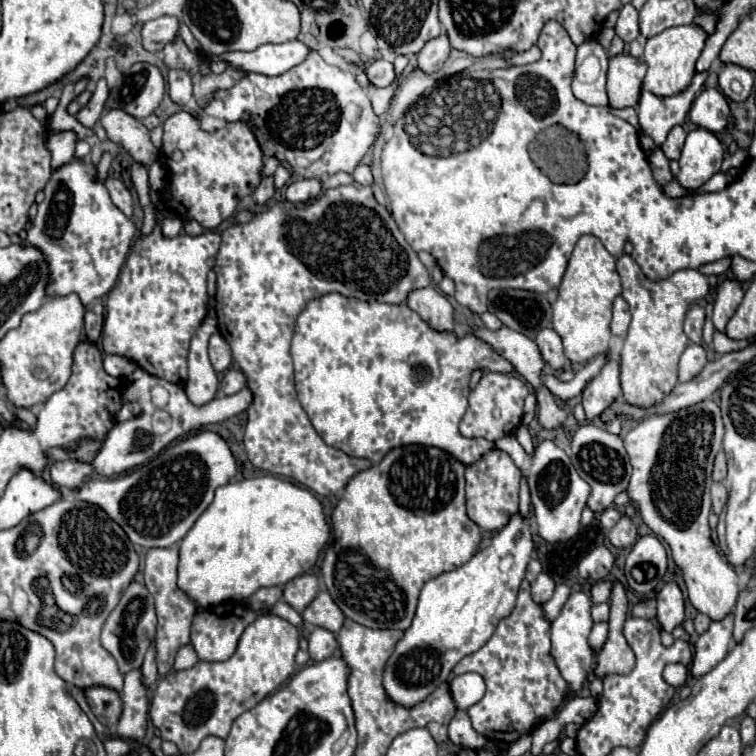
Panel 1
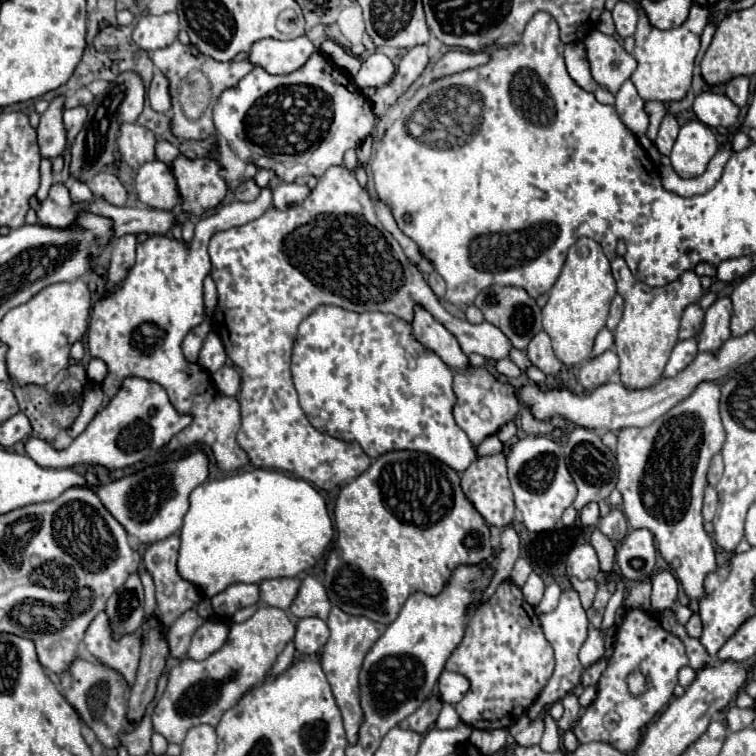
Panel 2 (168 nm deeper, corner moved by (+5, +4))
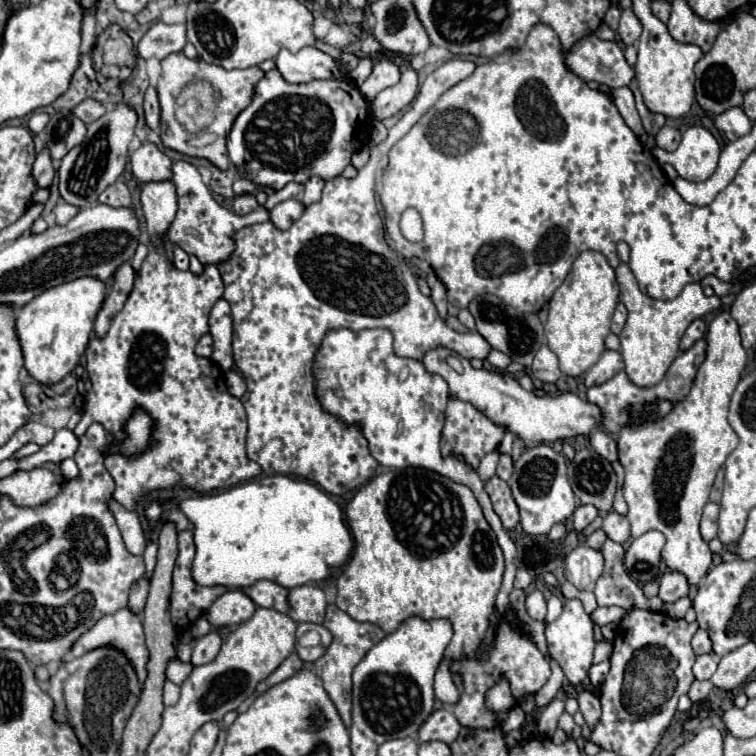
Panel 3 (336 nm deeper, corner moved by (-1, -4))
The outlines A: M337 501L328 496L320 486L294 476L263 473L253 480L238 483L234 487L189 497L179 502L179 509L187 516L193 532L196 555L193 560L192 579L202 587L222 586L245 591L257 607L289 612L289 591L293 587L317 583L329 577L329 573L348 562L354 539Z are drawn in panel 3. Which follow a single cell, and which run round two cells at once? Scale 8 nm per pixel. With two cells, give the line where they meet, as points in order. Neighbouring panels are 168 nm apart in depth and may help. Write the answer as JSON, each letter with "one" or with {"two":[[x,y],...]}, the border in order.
{"A":{"two":[[242,588],[250,586],[257,580],[267,579],[274,580],[287,589]]}}

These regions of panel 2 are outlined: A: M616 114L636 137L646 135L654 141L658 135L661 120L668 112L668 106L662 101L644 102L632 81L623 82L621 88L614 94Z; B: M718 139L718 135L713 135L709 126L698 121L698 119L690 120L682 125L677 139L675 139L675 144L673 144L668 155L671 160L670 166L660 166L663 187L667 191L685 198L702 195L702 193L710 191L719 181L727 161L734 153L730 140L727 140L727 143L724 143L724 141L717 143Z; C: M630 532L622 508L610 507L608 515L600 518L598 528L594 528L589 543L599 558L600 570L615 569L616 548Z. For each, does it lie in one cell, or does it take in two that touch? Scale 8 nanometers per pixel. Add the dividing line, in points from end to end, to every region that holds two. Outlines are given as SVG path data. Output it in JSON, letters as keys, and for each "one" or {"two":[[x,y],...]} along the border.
{"A":{"two":[[644,102],[643,110],[648,117],[646,134]]},"B":{"two":[[722,143],[701,174],[684,178],[669,166]]},"C":{"two":[[598,527],[607,537],[616,545]]}}

